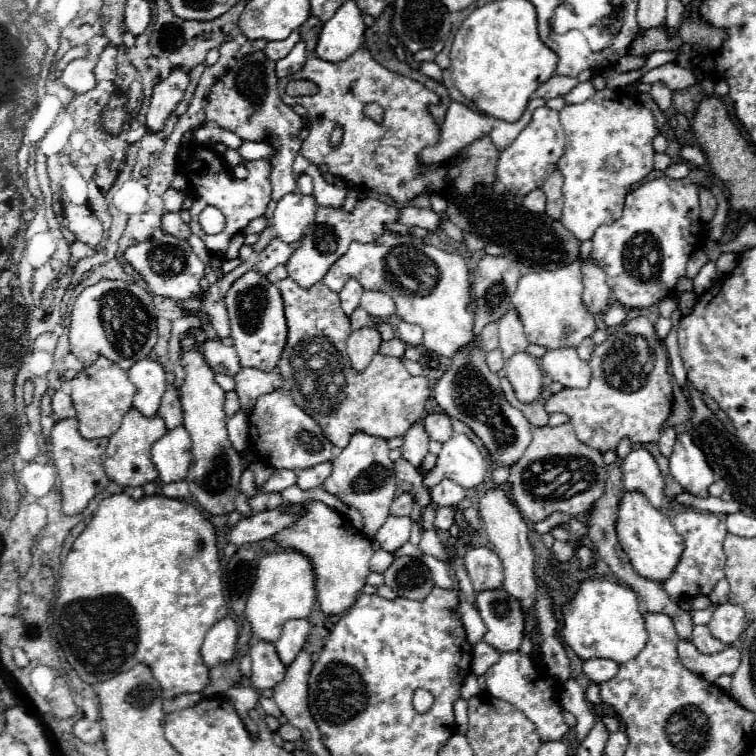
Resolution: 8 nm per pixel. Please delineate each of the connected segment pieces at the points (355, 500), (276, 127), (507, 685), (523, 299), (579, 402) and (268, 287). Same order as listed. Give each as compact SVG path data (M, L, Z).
M356 433L346 449L332 461L334 471L326 479L324 489L338 499L342 499L346 505L360 511L364 519L362 533L370 539L376 537L376 531L384 525L388 517L388 507L394 501L396 495L396 477L394 477L394 463L388 457L390 447L388 441L382 437L374 437L368 433Z
M256 51L250 55L244 55L236 61L228 73L214 83L208 95L206 105L206 119L204 123L218 123L222 129L234 131L244 141L264 141L268 137L268 143L276 147L276 155L270 159L272 163L272 199L278 201L286 193L296 191L296 177L292 175L292 161L302 149L300 131L304 127L302 117L294 113L292 107L284 105L278 95L278 77L276 77L276 63L270 61L264 51Z
M520 651L502 653L500 661L486 671L486 685L492 697L504 699L516 709L520 709L536 725L542 741L558 741L568 733L570 727L564 723L564 717L562 717L562 711L564 711L560 701L562 685L558 677L546 669L538 669L528 655L522 655Z
M584 241L581 243L579 259L574 263L554 271L550 269L532 271L518 281L512 305L518 309L518 315L522 317L524 331L530 343L542 345L546 349L564 349L564 347L578 349L578 345L598 329L598 317L590 313L582 301L582 281L580 281L581 261L589 258L591 250L592 241Z
M636 317L620 325L618 331L610 333L610 337L602 345L596 345L590 359L590 367L592 367L592 379L588 389L584 391L564 389L552 395L546 403L546 411L566 413L574 425L576 437L584 445L598 449L600 453L606 453L608 449L616 449L622 437L630 437L632 443L658 441L660 427L672 413L672 379L668 373L668 355L656 337L654 325L646 317Z
M248 271L228 289L224 301L230 315L232 339L240 357L240 365L254 367L260 371L274 371L286 347L286 337L288 337L284 305L278 287L270 283L268 277L262 277L256 271Z

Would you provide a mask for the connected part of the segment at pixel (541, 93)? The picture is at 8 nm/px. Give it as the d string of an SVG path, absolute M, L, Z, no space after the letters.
M554 75L550 77L546 83L542 83L536 91L536 97L542 99L552 99L552 97L564 97L568 91L572 91L578 85L576 77L562 77L562 75Z

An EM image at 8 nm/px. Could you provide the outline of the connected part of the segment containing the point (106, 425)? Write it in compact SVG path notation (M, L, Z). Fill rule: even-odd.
M100 357L94 365L82 369L70 381L70 397L76 409L76 419L80 423L82 437L98 439L98 437L110 437L112 433L116 433L126 411L132 407L134 393L136 389L128 379L128 373L106 357Z

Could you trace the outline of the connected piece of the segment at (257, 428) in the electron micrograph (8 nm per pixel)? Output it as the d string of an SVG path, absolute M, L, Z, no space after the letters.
M276 389L268 395L258 397L248 423L254 451L276 469L310 469L318 463L334 459L334 445L326 439L318 423L292 401L288 389Z

